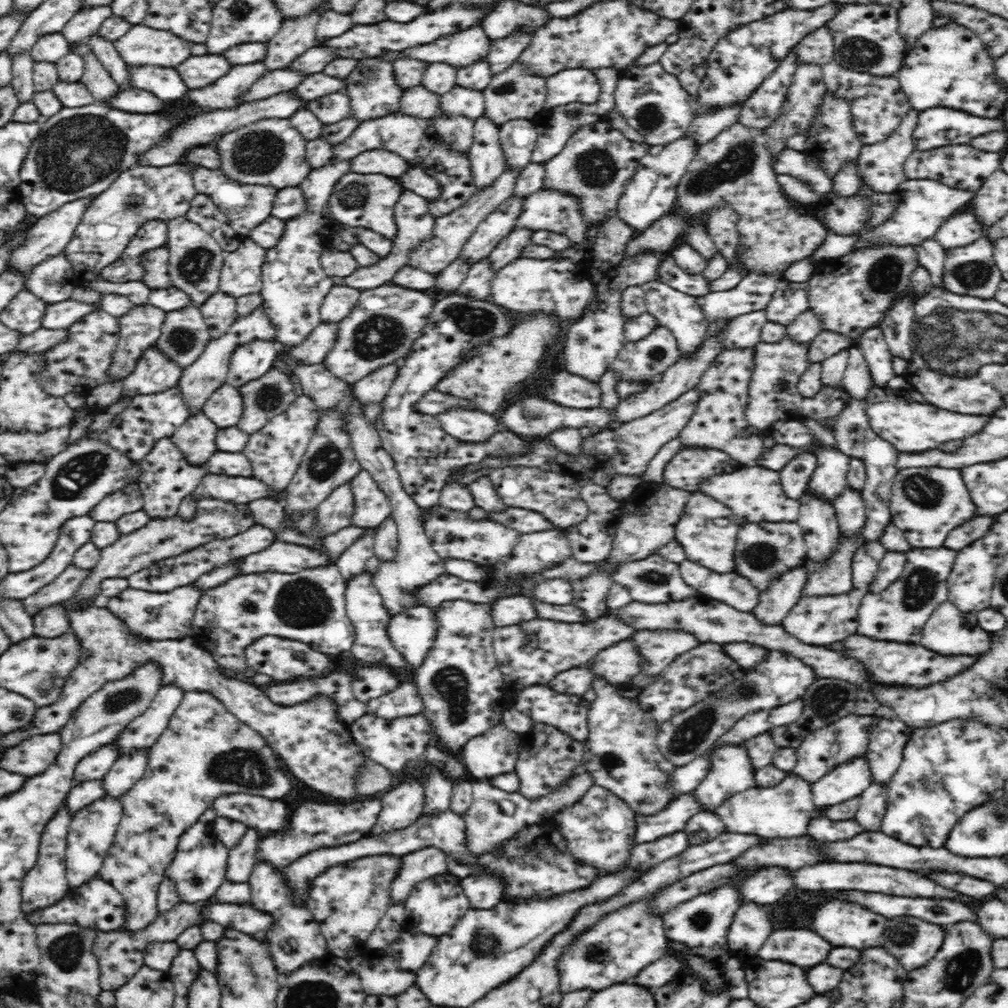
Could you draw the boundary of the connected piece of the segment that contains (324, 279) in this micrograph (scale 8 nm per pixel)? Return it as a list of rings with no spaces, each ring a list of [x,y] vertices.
[[[332,161],[327,166],[310,172],[308,178],[299,186],[309,209],[297,217],[285,220],[282,240],[276,244],[276,247],[267,250],[265,254],[261,268],[262,288],[259,292],[262,297],[261,307],[276,329],[275,341],[287,347],[299,345],[310,334],[310,331],[321,323],[320,307],[330,289],[335,285],[334,278],[324,272],[319,261],[320,254],[326,249],[326,242],[319,238],[319,233],[323,230],[322,226],[332,219],[331,211],[328,208],[333,188],[342,176],[352,172],[350,166],[351,161]]]

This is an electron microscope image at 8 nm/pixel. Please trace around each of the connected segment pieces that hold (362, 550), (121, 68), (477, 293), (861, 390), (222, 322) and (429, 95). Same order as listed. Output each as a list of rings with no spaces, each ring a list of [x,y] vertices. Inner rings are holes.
[[[375,527],[364,528],[364,534],[334,561],[344,581],[348,582],[366,571],[367,560],[375,554],[374,533]]]
[[[94,34],[94,36],[90,36],[88,45],[97,56],[97,59],[103,64],[103,67],[115,80],[115,83],[119,86],[119,90],[126,90],[126,88],[132,87],[128,66],[116,50],[112,40],[106,40],[103,36]]]
[[[489,257],[478,260],[468,269],[466,278],[458,287],[457,293],[474,300],[489,300],[491,280],[496,272],[491,269]]]
[[[852,346],[847,351],[849,357],[842,388],[852,397],[865,400],[868,391],[875,386],[868,363],[858,346]]]
[[[214,292],[199,309],[204,315],[211,340],[220,338],[239,317],[236,298],[228,296],[225,292]]]
[[[421,84],[402,93],[399,112],[420,119],[434,119],[440,110],[440,96],[426,90]]]

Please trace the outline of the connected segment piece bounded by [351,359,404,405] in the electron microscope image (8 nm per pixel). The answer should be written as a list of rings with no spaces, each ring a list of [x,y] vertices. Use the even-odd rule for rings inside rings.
[[[404,359],[396,360],[388,366],[378,368],[376,372],[372,372],[369,376],[362,378],[351,387],[351,392],[355,396],[356,401],[362,404],[378,404],[386,396],[392,382],[398,376],[397,370],[404,364]]]

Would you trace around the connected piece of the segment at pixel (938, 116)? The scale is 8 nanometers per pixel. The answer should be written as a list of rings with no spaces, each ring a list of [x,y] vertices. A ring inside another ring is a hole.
[[[944,106],[928,108],[915,114],[917,116],[917,126],[913,132],[914,147],[924,152],[944,146],[969,144],[978,136],[1000,131],[1007,127],[1003,116],[998,116],[998,118],[982,118],[968,114],[968,112],[962,112]]]

